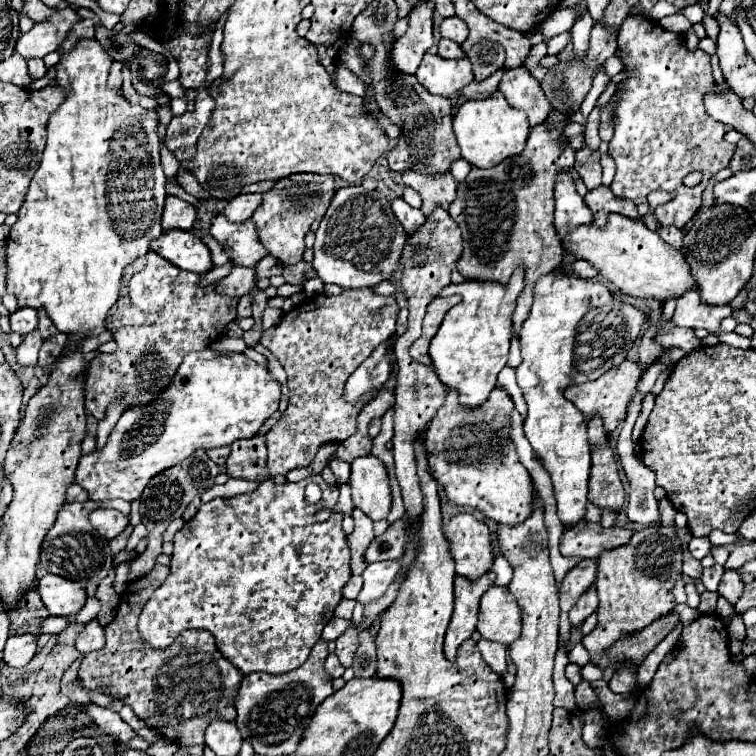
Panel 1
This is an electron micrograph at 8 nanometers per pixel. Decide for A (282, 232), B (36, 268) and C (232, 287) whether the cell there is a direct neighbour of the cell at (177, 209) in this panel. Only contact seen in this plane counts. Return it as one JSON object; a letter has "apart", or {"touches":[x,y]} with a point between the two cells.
{"A":"apart","B":{"touches":[162,213]},"C":"apart"}

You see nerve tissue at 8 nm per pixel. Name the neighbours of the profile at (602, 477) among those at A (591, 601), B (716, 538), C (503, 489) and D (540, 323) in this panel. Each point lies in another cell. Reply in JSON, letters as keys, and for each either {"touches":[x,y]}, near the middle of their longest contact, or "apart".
{"A":"apart","B":"apart","C":"apart","D":{"touches":[590,459]}}

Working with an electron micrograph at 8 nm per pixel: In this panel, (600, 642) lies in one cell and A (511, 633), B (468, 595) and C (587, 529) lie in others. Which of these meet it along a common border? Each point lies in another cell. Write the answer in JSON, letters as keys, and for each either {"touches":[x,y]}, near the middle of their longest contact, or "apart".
{"A":"apart","B":"apart","C":{"touches":[617,547]}}

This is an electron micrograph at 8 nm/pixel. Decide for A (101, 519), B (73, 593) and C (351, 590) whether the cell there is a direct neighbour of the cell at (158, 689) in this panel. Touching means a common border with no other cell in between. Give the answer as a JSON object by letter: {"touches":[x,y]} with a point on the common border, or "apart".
{"A":"apart","B":"apart","C":"apart"}

